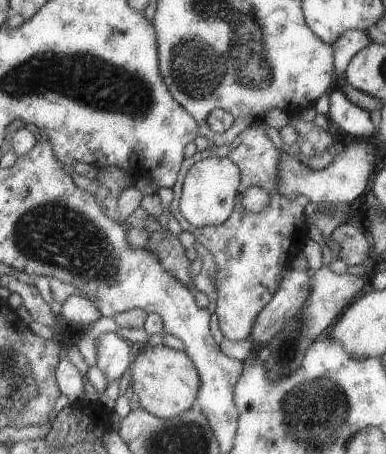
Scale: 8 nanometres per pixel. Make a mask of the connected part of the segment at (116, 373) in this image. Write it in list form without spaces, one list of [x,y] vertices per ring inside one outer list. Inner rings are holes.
[[[103,332],[94,337],[95,366],[105,373],[105,379],[125,380],[126,371],[134,357],[136,346],[113,332]]]

